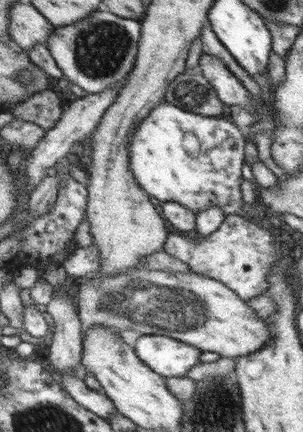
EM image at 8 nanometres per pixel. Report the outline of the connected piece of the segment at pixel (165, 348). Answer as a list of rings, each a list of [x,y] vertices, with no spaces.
[[[141,335],[135,344],[138,357],[156,373],[164,375],[165,378],[186,377],[192,366],[200,363],[201,350],[185,342],[180,342],[168,335]]]

